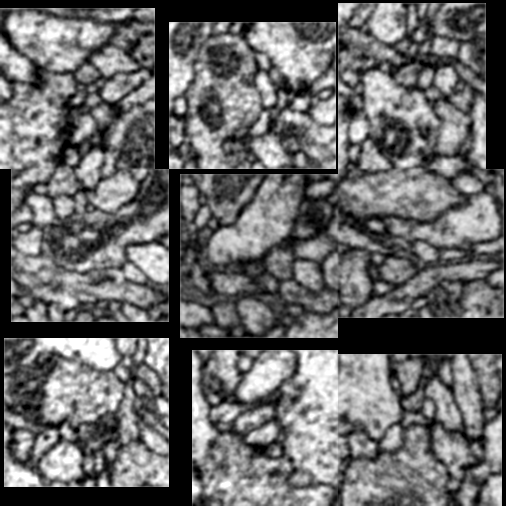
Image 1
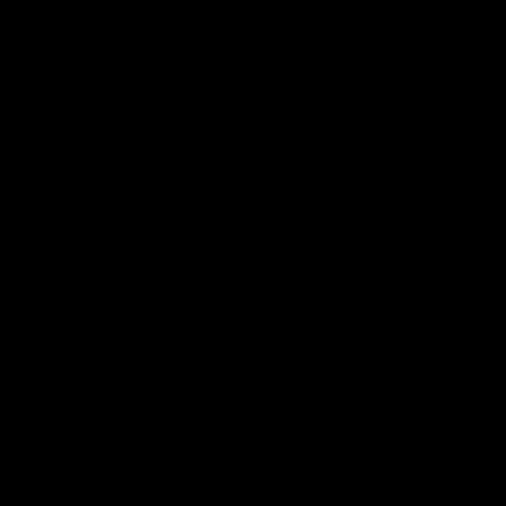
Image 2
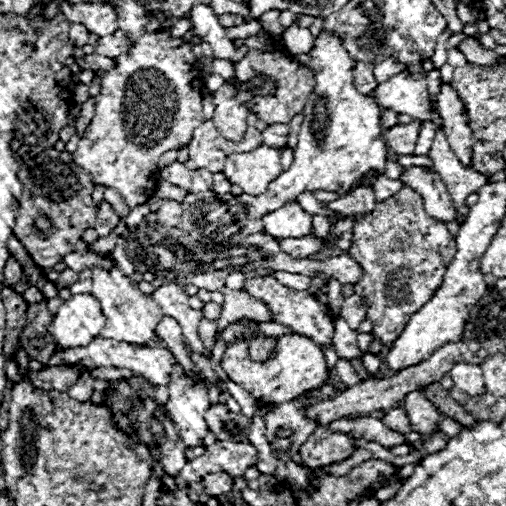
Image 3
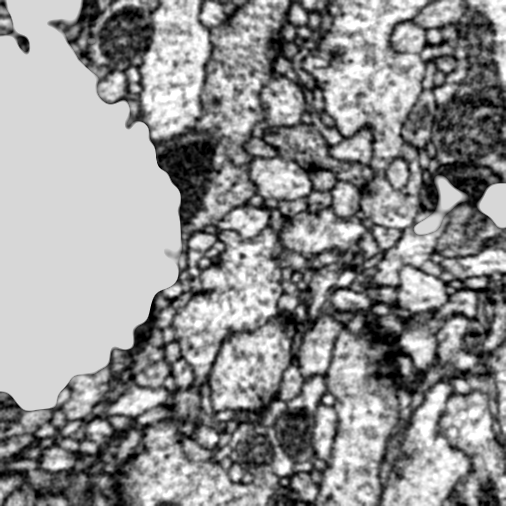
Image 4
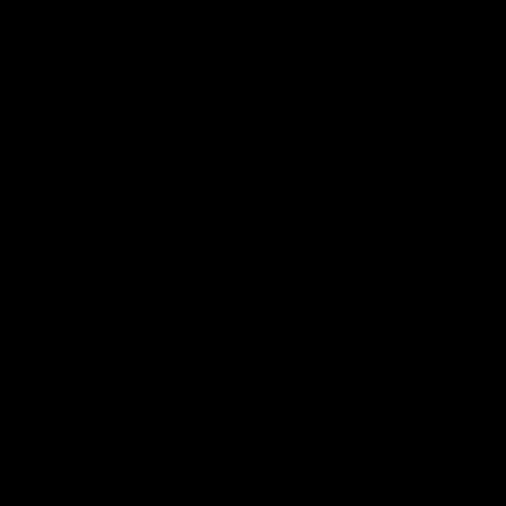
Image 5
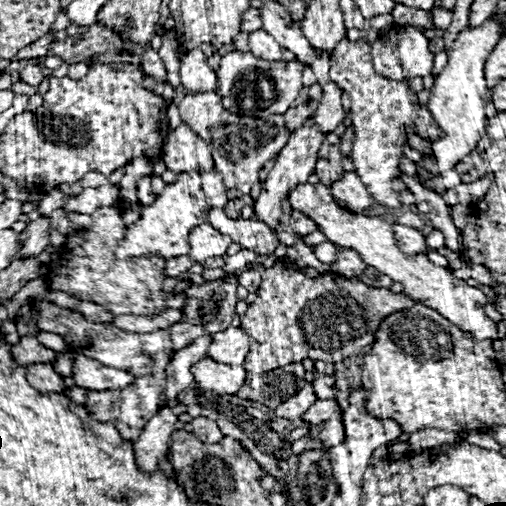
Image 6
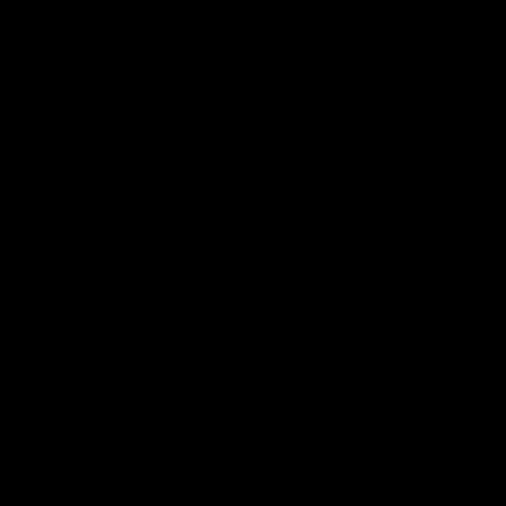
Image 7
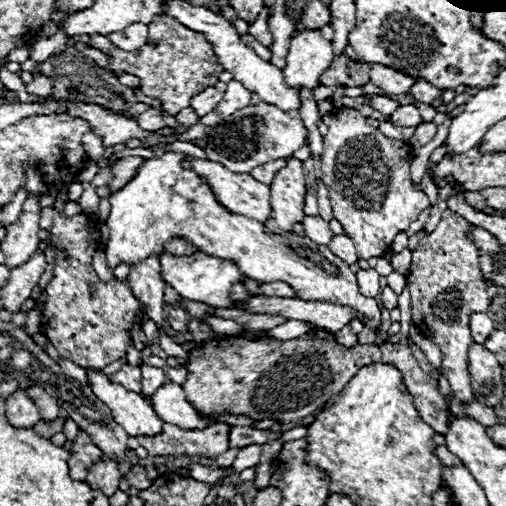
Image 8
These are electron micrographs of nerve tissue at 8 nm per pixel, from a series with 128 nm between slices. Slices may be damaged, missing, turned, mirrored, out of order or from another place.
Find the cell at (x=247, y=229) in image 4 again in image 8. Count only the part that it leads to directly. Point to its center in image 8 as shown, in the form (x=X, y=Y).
(x=203, y=278)

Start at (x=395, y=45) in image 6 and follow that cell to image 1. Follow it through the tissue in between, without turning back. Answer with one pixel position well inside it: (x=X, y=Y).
(x=116, y=87)

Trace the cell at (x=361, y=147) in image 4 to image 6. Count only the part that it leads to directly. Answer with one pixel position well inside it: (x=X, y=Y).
(x=351, y=193)

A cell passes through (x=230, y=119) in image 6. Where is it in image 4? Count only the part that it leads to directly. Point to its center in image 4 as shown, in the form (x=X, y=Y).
(x=279, y=179)

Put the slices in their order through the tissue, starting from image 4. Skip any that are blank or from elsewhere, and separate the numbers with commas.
4, 3, 1, 8, 6

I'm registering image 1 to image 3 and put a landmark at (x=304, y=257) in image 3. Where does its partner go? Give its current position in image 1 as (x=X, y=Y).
(x=151, y=286)

